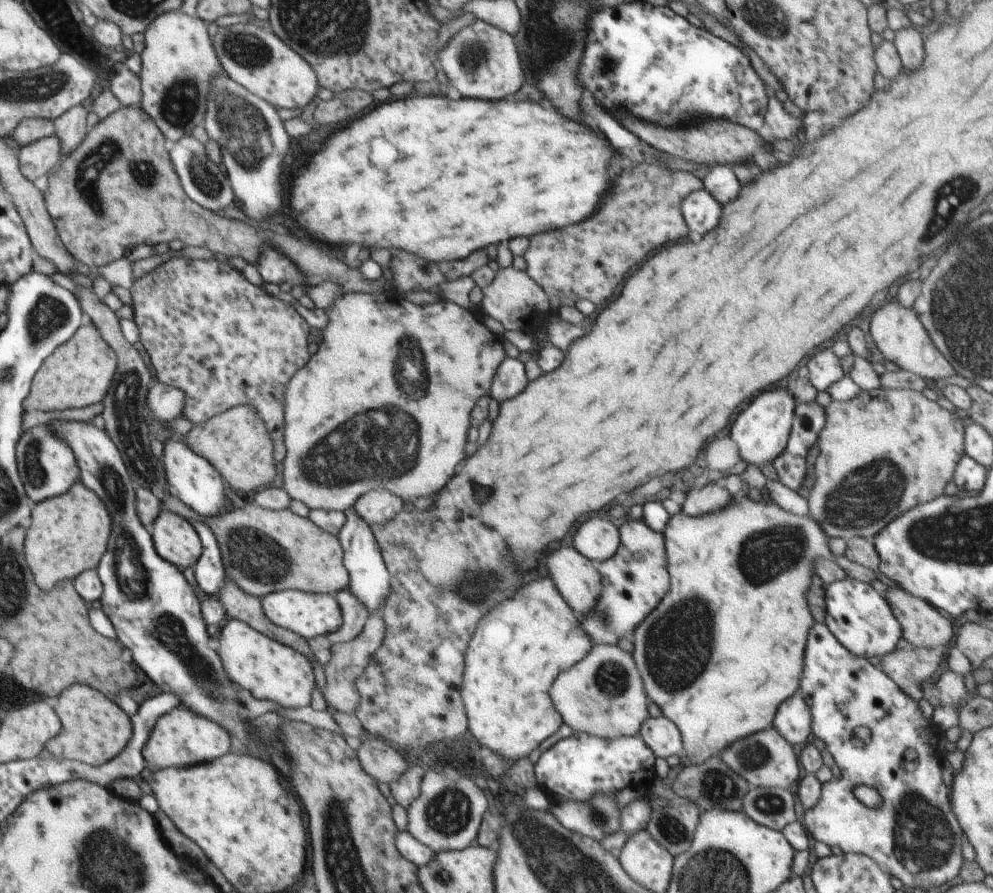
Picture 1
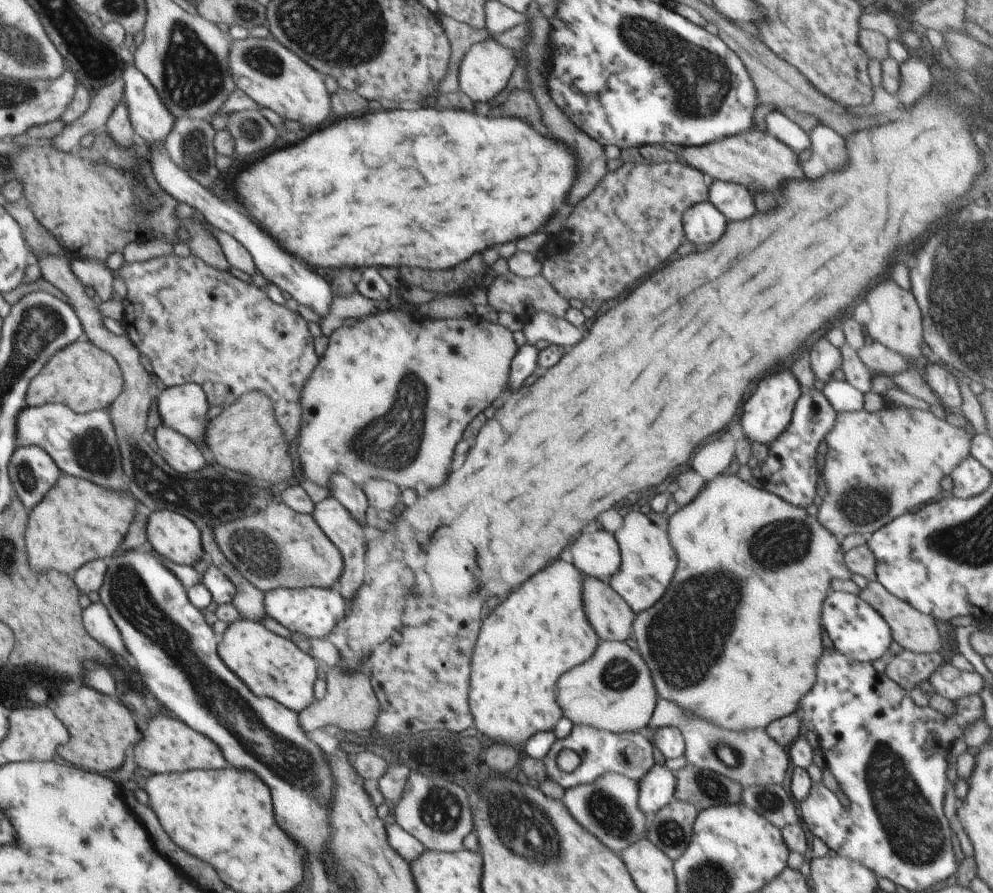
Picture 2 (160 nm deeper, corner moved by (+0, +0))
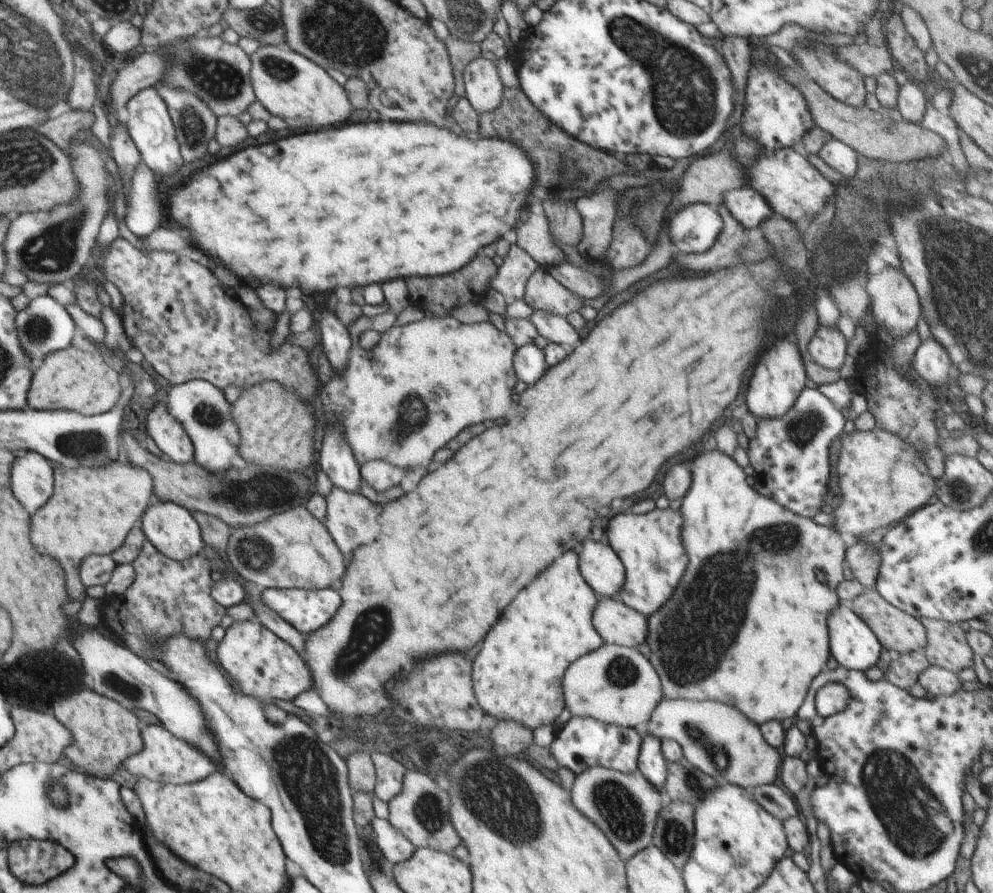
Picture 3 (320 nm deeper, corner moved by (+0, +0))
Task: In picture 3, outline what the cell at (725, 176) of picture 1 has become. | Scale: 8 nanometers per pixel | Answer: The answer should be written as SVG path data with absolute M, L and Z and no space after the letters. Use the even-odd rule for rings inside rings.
M742 187L728 191L723 202L738 222L742 222L748 228L756 228L772 214L772 208L762 198L758 191L750 187Z

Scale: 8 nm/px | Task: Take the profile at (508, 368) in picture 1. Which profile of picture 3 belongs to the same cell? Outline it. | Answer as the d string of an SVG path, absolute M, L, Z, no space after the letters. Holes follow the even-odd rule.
M534 342L516 349L513 367L517 378L526 382L528 386L536 384L548 370L544 351L538 348Z

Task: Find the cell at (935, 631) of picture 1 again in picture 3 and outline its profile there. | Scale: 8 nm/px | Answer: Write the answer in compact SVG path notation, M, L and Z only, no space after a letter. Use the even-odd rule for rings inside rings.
M875 588L864 590L852 599L852 610L870 627L879 638L879 643L893 655L922 651L927 641L927 632L919 619L886 602Z

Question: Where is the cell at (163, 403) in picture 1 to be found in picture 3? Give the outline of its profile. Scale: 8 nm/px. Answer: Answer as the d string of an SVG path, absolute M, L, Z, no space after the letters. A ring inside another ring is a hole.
M194 379L179 385L173 385L169 390L167 411L184 425L188 436L192 439L195 453L194 462L208 472L226 472L232 466L238 468L244 464L239 453L241 434L239 426L231 415L231 404L224 397L222 389L214 386L211 382Z

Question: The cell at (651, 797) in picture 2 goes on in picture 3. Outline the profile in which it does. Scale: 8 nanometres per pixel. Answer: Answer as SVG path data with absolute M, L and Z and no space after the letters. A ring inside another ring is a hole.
M641 733L641 751L637 768L660 792L667 775L667 760L661 749L661 740L650 733Z

